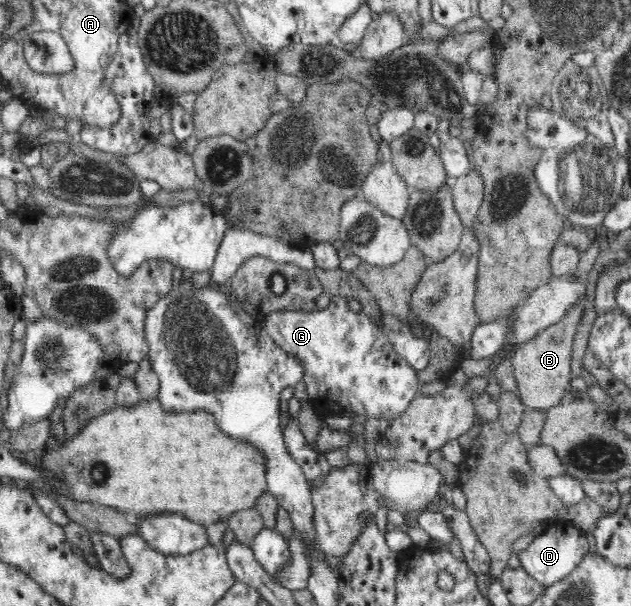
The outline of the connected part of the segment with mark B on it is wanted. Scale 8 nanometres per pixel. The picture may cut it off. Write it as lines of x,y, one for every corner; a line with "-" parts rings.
586,296
575,301
557,324
544,328
531,340
523,343
520,350
511,359
517,395
528,410
548,411
563,402
563,396
570,388
572,380
571,346
573,346
575,328
579,324
579,318
585,312
585,304
587,304

